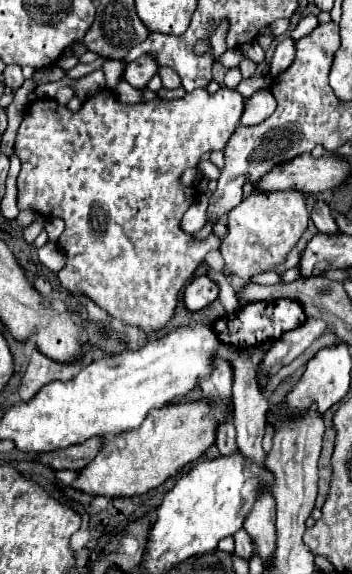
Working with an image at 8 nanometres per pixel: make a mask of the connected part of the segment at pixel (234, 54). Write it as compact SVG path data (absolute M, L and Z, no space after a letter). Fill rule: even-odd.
M227 49L221 57L215 57L215 55L213 55L213 59L215 59L217 63L225 65L227 69L231 69L231 67L239 67L239 63L241 63L241 59L243 59L243 53L241 53L239 49Z

